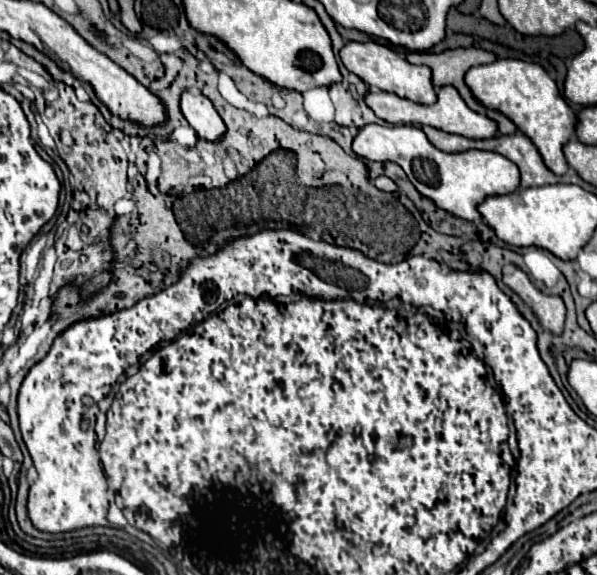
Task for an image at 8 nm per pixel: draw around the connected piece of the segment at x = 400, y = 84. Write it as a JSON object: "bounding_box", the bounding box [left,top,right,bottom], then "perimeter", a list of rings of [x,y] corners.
{"bounding_box":[340,42,436,104],"perimeter":[[[346,42],[344,48],[340,50],[340,60],[350,72],[360,76],[372,88],[378,88],[384,92],[394,92],[400,98],[408,98],[418,104],[434,104],[436,102],[436,92],[430,82],[430,68],[414,66],[414,64],[406,62],[403,52],[392,50],[388,46],[382,46],[376,42],[366,42],[366,44]]]}

